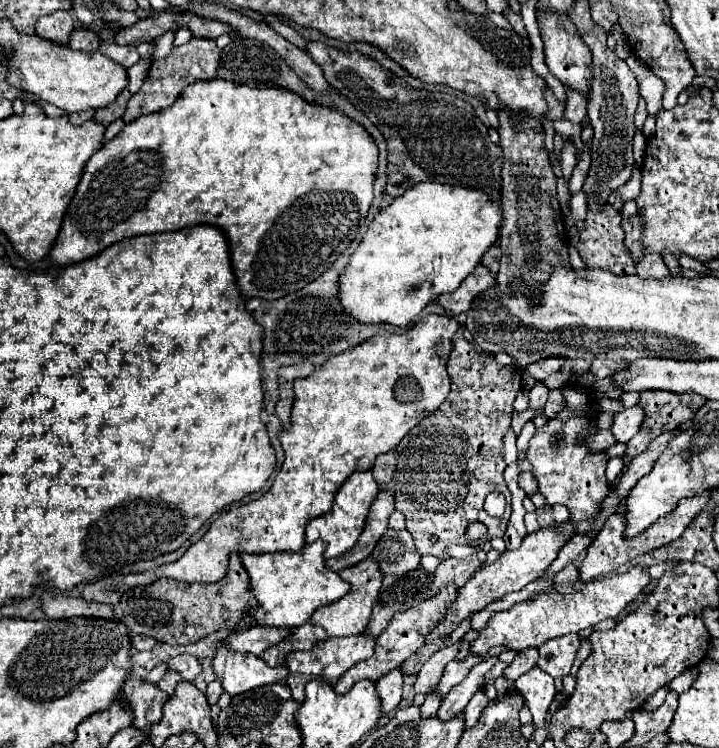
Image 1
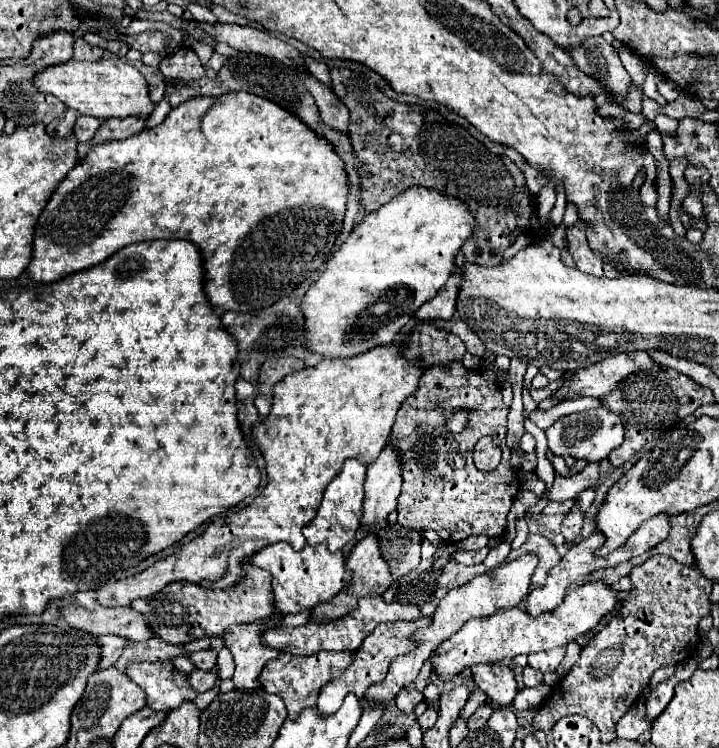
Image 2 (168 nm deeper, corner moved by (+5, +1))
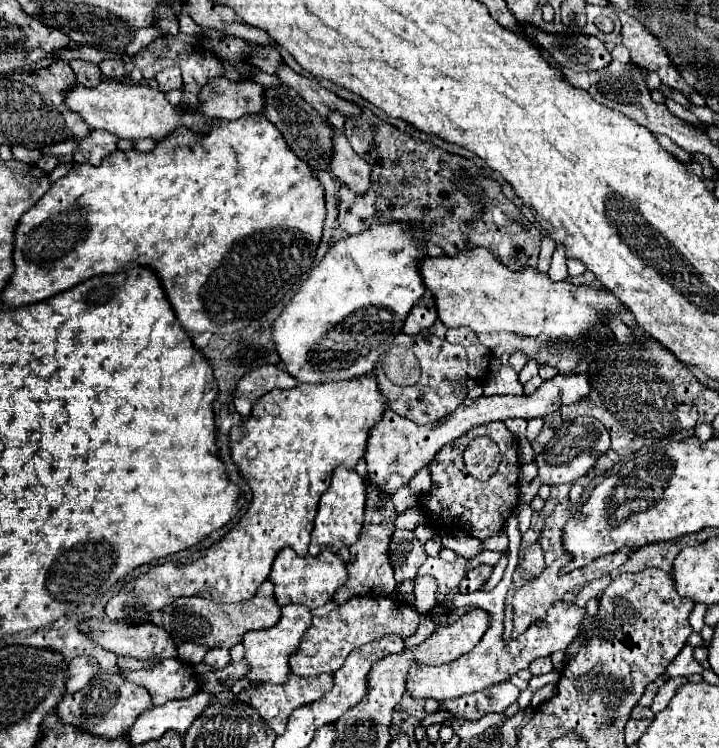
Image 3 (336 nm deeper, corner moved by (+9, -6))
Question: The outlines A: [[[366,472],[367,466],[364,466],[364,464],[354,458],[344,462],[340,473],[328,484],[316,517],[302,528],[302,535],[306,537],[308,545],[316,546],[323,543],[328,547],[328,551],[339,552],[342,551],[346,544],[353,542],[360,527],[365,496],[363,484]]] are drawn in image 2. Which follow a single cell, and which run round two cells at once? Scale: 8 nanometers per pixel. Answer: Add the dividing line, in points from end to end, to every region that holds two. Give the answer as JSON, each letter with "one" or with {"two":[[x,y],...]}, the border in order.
{"A":"one"}

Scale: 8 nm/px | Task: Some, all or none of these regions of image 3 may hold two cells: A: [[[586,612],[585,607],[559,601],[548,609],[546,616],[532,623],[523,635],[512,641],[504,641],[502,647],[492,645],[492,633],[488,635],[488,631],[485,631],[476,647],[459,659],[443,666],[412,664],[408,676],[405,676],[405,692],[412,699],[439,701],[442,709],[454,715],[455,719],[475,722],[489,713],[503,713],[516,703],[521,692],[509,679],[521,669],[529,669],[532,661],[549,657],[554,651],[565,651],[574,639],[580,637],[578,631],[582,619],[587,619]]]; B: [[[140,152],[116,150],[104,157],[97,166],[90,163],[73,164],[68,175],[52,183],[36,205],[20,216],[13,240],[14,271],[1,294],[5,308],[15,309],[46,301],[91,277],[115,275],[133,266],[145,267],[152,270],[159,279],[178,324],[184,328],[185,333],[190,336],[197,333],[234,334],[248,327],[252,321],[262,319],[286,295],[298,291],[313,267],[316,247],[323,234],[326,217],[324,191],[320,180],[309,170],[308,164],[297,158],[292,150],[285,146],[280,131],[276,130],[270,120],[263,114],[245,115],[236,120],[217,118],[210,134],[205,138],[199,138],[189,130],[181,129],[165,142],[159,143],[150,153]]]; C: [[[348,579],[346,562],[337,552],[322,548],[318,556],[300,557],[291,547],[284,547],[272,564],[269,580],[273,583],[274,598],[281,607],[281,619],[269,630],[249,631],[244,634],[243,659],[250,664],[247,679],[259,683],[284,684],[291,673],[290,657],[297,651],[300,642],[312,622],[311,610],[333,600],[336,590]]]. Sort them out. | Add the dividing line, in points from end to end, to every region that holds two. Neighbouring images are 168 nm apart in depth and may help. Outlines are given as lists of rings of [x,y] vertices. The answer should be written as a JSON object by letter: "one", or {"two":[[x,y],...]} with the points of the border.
{"A":{"two":[[508,681],[496,683],[483,690],[464,694],[458,698],[445,700],[441,704]]},"B":"one","C":{"two":[[281,607],[284,604],[299,603],[310,610]]}}

